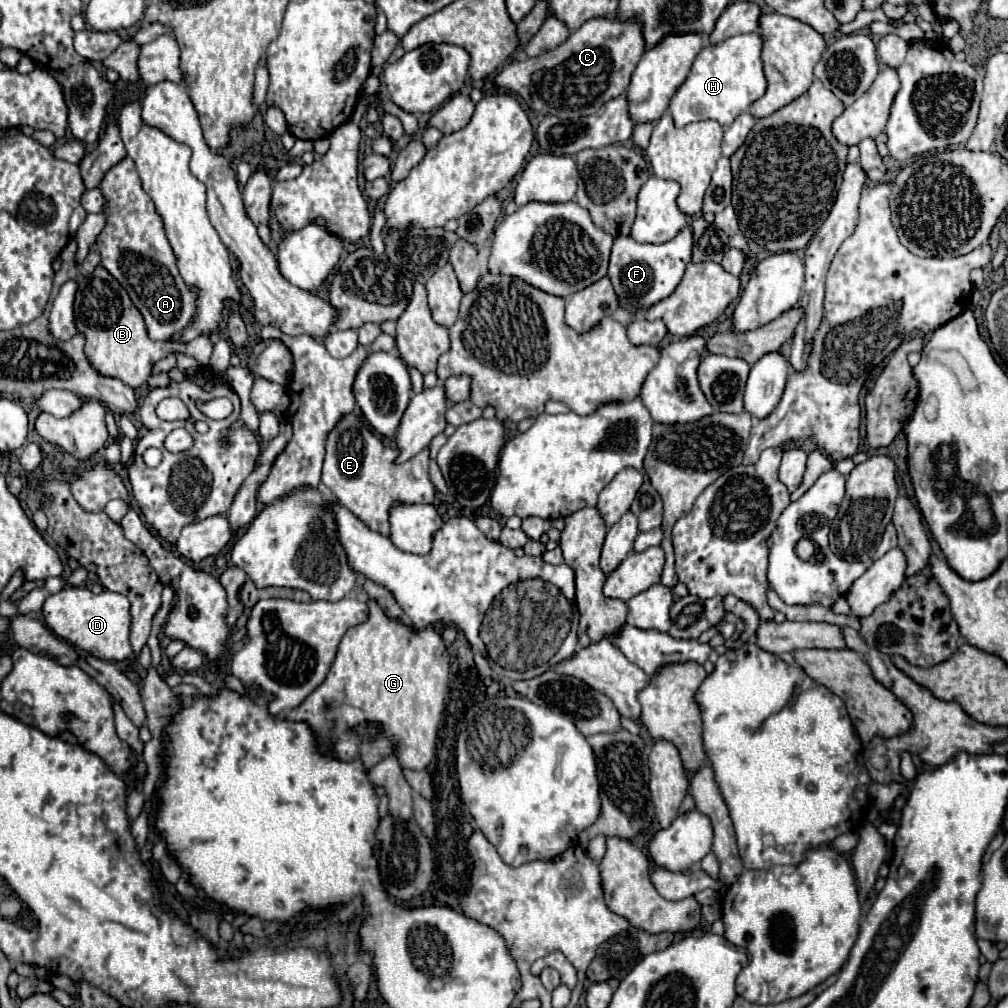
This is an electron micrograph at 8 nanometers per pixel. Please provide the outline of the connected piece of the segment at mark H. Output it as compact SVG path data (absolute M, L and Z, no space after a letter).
M736 35L718 45L704 45L696 55L688 79L680 85L670 101L670 113L676 127L684 127L694 121L714 119L722 127L728 127L742 111L766 93L766 77L762 71L762 35Z

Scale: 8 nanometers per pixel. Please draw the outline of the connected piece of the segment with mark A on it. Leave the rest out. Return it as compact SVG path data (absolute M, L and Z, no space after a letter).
M124 157L120 163L116 163L104 175L100 191L106 199L102 211L106 215L106 227L96 237L102 267L128 291L132 303L146 321L148 337L168 341L192 319L196 309L196 305L192 305L192 297L196 297L196 293L184 285L176 269L176 257L166 239L160 215L140 185L134 161Z

